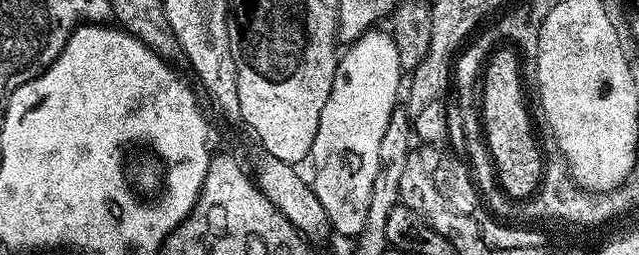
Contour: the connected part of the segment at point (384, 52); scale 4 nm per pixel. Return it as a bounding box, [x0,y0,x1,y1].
[310,30,404,237]

